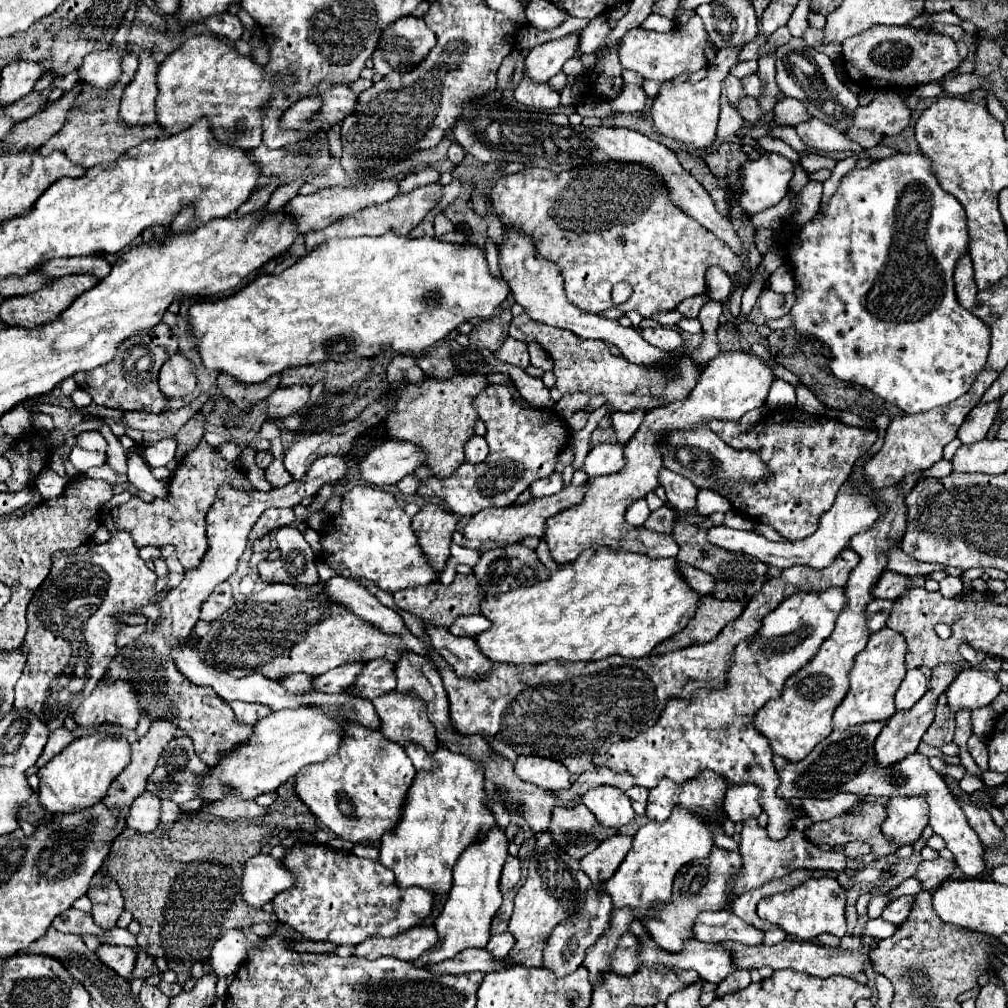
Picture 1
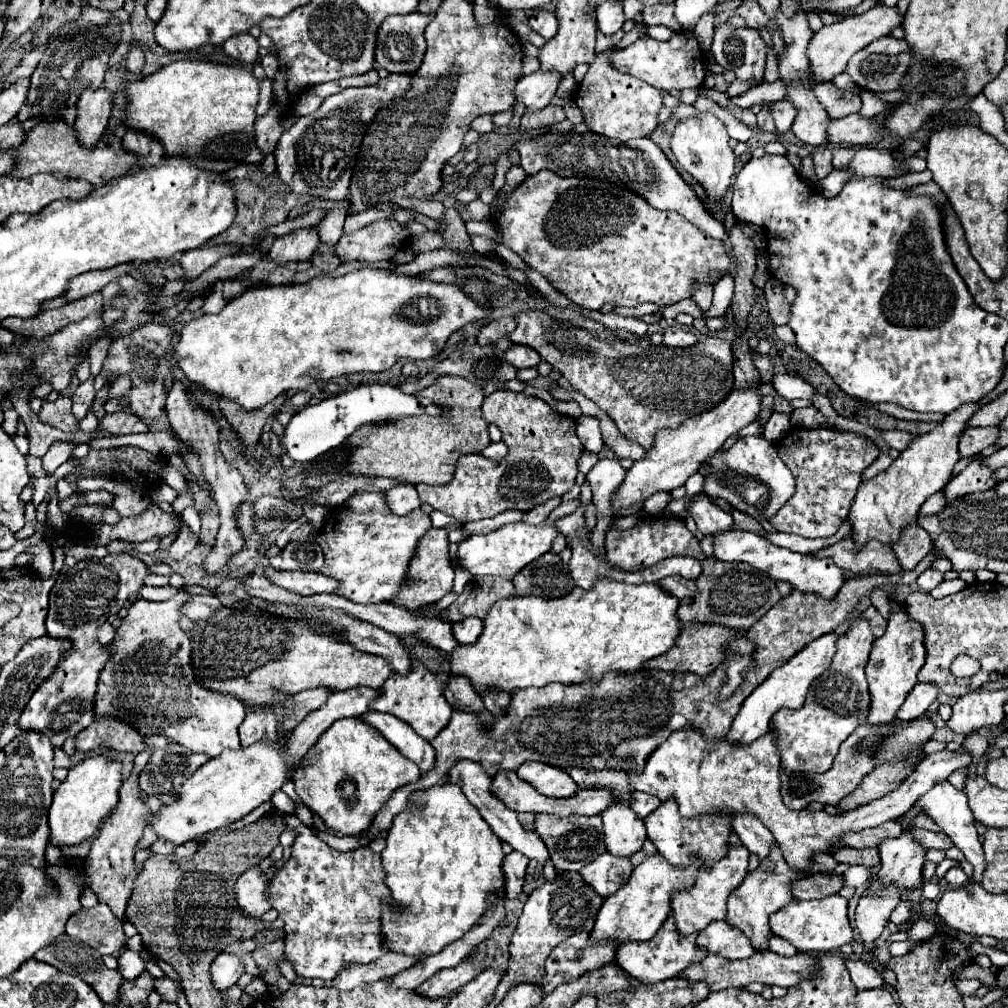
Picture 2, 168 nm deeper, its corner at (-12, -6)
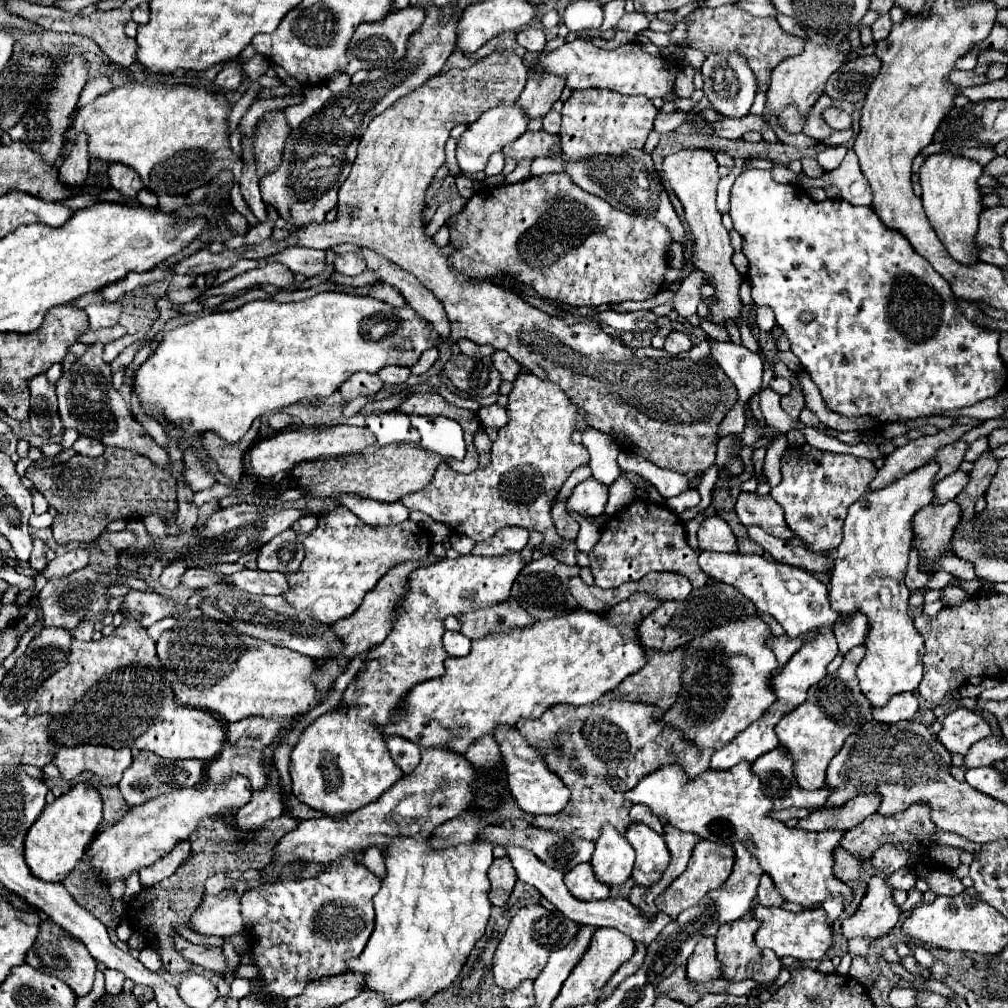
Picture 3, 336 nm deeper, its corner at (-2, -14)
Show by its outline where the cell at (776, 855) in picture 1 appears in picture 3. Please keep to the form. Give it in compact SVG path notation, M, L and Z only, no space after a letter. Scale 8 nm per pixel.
M733 921L733 923L725 923L719 929L719 935L715 939L715 947L717 947L717 961L721 963L721 977L729 979L729 981L743 981L743 979L753 979L759 983L759 987L763 989L773 989L773 983L781 971L781 961L777 955L773 955L773 951L765 951L759 949L753 941L755 931L759 929L757 925L759 921Z

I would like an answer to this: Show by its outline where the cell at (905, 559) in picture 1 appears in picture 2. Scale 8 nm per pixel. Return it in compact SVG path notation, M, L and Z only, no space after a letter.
M843 539L827 549L817 551L815 557L831 557L841 569L847 569L855 575L873 573L873 571L893 575L901 571L901 563L893 553L893 549L887 545L881 545L875 539L869 539L859 551L855 551L853 539Z

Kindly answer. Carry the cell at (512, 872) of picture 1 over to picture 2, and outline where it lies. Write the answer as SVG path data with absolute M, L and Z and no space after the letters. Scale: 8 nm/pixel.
M513 851L503 859L503 873L505 873L505 881L507 881L505 893L509 899L515 899L521 895L527 863L529 863L529 859L519 851Z

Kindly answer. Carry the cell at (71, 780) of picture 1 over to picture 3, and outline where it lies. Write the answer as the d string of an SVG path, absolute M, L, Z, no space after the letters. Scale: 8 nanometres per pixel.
M77 783L69 793L55 799L47 805L45 811L37 817L37 823L29 829L25 839L25 863L35 877L51 883L61 883L83 857L91 839L97 833L97 827L103 819L103 801L95 787Z

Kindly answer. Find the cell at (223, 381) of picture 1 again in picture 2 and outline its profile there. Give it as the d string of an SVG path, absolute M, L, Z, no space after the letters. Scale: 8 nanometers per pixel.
M283 393L283 395L279 395L279 399L267 403L267 407L261 407L259 411L243 411L243 407L239 407L239 403L231 403L231 399L221 399L219 407L225 413L227 421L231 423L231 427L243 439L243 443L253 445L259 441L259 435L261 435L267 419L283 407L285 399L287 399L287 395Z

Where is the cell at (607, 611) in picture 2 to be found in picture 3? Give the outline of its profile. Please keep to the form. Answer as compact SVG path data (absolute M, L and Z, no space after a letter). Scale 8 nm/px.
M575 609L563 617L537 621L533 627L515 629L511 633L493 633L473 641L467 657L447 657L445 675L419 683L401 699L401 707L393 711L385 735L411 739L419 747L445 747L465 755L469 745L477 743L483 735L493 735L497 725L515 727L519 719L537 719L547 707L555 705L589 705L607 691L613 691L625 677L633 675L645 665L645 649L637 639L637 623L611 625L599 613Z

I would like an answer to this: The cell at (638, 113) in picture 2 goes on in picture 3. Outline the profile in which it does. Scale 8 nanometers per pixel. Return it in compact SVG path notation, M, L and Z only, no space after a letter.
M585 89L573 91L565 101L561 117L561 147L563 159L567 161L585 161L597 155L623 155L631 149L643 149L649 131L653 129L653 119L657 109L645 97L629 97L609 89Z

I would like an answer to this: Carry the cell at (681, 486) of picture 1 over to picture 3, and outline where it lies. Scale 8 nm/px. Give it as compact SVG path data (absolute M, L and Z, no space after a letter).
M717 515L707 517L699 527L699 547L703 551L737 553L737 539L731 527Z

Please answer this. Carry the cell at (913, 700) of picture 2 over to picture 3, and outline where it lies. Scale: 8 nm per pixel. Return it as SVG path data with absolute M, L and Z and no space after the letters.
M899 693L889 699L885 707L873 707L873 719L881 723L897 723L897 721L909 721L919 709L917 697L913 693Z

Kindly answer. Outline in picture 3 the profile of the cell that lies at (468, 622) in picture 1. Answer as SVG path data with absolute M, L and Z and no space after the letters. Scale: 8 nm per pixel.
M445 631L443 635L443 647L451 657L465 657L471 651L471 641L463 633Z

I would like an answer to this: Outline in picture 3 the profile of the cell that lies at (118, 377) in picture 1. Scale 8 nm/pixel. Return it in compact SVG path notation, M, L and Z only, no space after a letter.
M113 325L113 327L103 327L103 329L87 329L85 333L81 333L77 339L83 343L111 343L119 337L123 337L127 331L121 325Z

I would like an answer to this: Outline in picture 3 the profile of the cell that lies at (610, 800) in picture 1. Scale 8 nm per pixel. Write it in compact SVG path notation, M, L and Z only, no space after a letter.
M603 825L591 859L597 881L605 883L607 887L621 887L631 877L633 863L633 847L629 847L625 837L619 835L611 825Z

